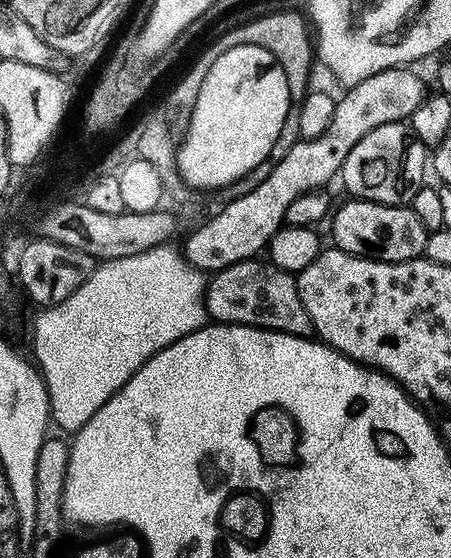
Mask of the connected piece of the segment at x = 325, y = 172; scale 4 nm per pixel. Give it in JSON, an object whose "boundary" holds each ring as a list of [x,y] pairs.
{"boundary":[[[411,67],[387,68],[362,82],[351,85],[334,106],[330,126],[313,140],[300,139],[249,192],[236,196],[217,216],[209,218],[189,234],[182,254],[195,268],[205,274],[220,272],[226,266],[259,257],[267,249],[272,235],[286,220],[286,210],[298,198],[323,189],[339,177],[346,154],[378,126],[411,121],[414,110],[426,98],[426,85]]]}

